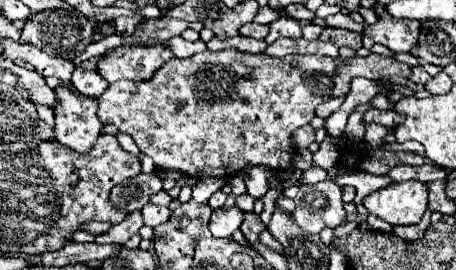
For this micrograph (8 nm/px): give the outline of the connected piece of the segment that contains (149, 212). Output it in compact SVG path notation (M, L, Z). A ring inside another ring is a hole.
M145 204L141 208L141 214L143 214L143 220L147 226L155 228L159 226L161 222L167 222L169 216L171 216L171 210L165 208L165 206L157 206L157 204Z

